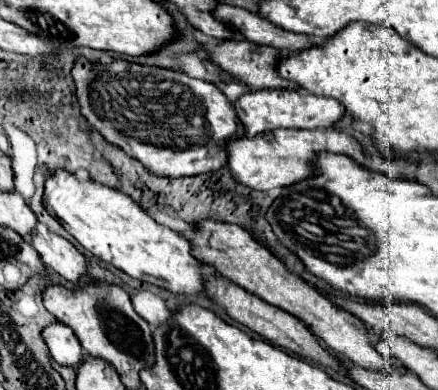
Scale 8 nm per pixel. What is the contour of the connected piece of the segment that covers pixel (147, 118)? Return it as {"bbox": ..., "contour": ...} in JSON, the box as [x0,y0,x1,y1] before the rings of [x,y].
{"bbox":[71,56,243,178],"contour":[[[79,56],[73,64],[71,76],[75,82],[75,96],[83,118],[93,126],[109,144],[123,150],[129,158],[143,162],[143,166],[161,178],[195,176],[213,172],[225,166],[227,154],[223,146],[229,140],[243,136],[243,126],[237,120],[233,104],[211,82],[191,78],[179,70],[167,70],[157,66],[143,66],[123,58],[113,60],[107,70],[95,70],[99,64]]]}

